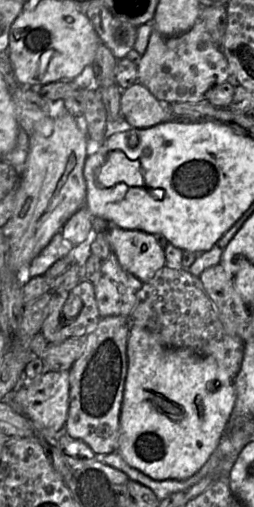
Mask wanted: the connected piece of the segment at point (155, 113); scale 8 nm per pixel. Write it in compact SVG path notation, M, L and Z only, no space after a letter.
M139 82L122 90L120 106L122 119L132 128L149 128L173 119L169 103L157 100Z

